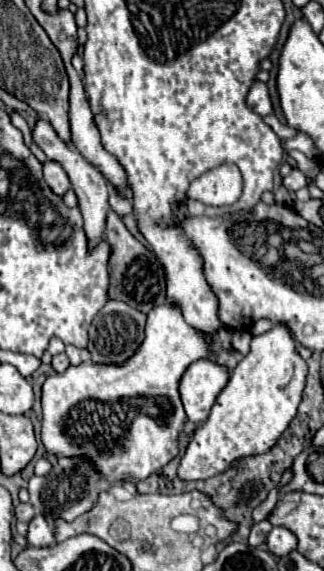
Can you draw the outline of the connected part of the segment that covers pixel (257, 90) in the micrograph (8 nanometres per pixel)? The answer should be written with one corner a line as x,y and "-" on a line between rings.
255,82
247,94
247,106
251,110
255,110
261,116
273,114
273,106
271,106
271,96
269,96
269,88
265,82

